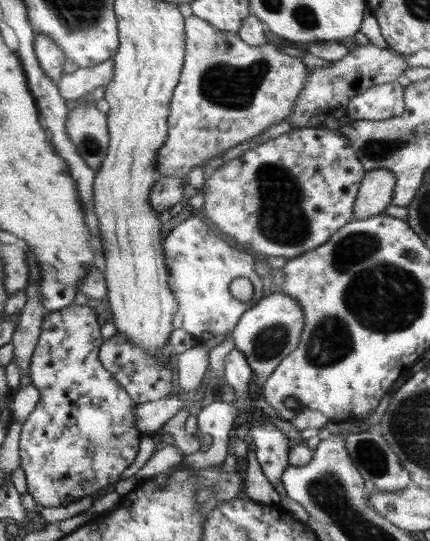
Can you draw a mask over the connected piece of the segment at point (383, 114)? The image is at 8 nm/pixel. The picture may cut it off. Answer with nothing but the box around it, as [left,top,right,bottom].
[347,81,404,120]

